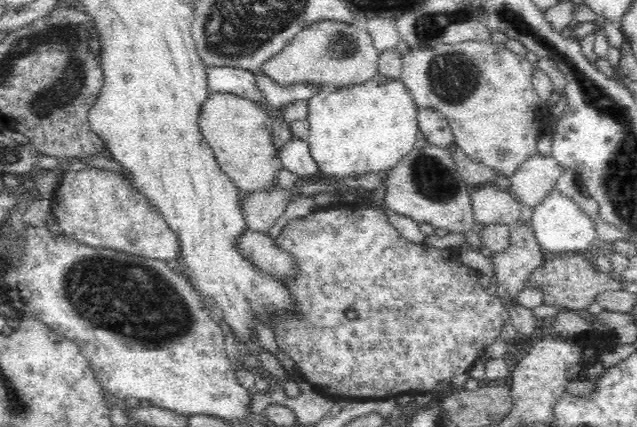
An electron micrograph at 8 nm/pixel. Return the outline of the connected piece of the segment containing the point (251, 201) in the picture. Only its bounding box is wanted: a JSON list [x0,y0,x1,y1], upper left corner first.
[242,189,290,235]

